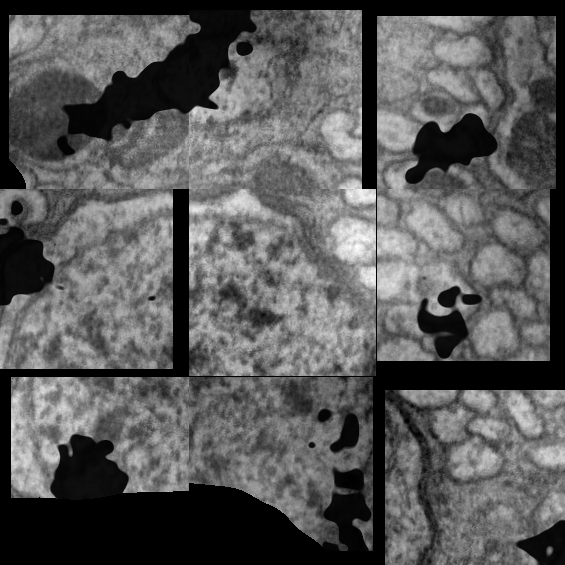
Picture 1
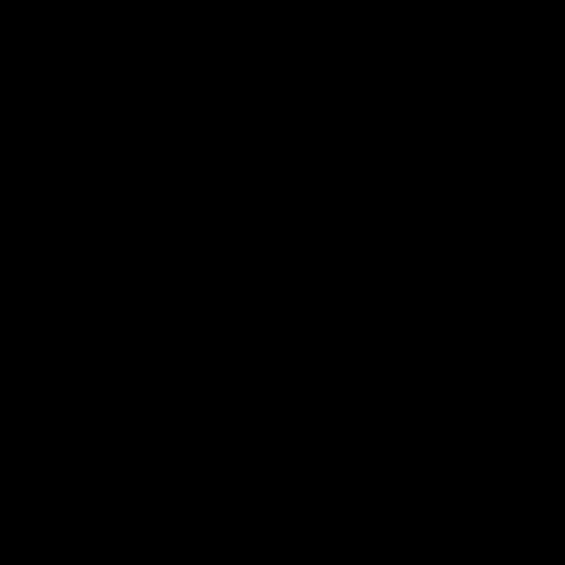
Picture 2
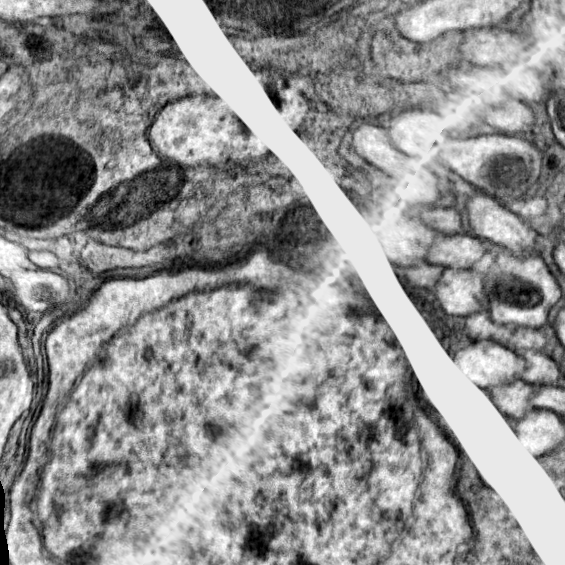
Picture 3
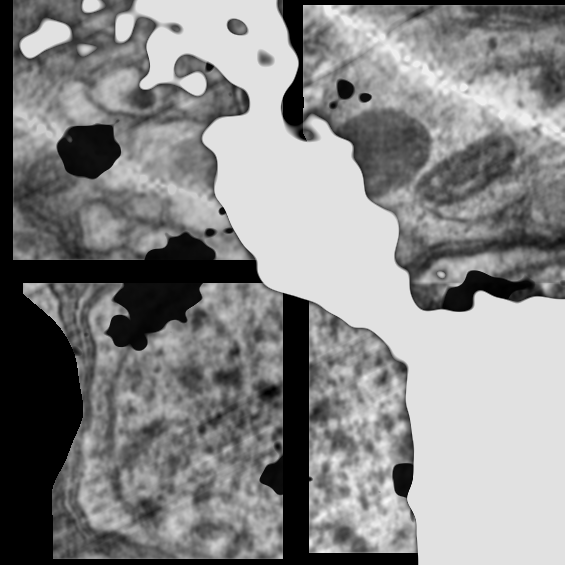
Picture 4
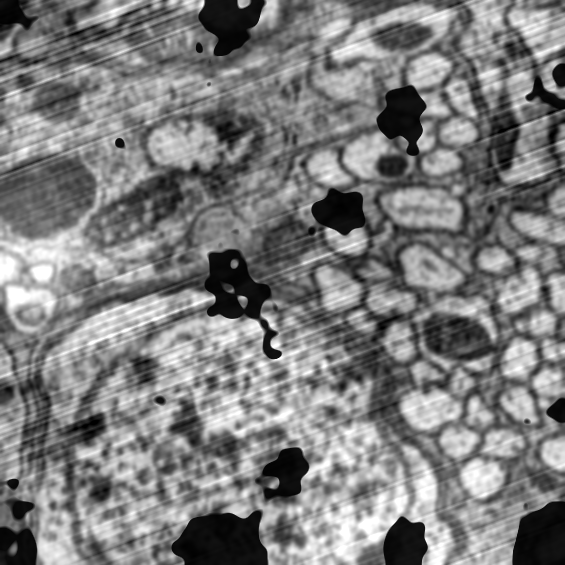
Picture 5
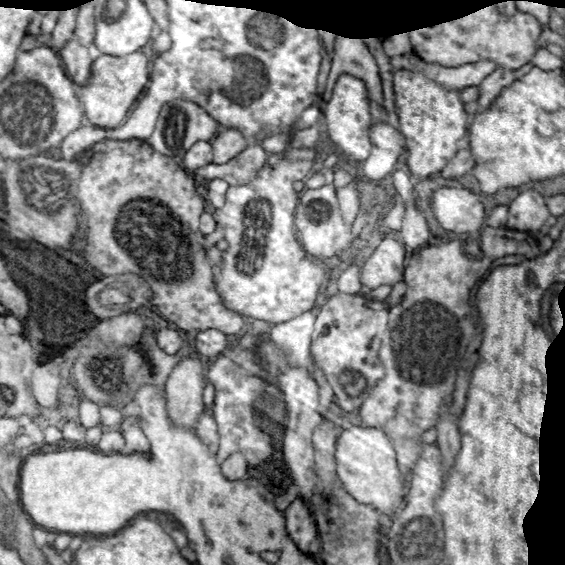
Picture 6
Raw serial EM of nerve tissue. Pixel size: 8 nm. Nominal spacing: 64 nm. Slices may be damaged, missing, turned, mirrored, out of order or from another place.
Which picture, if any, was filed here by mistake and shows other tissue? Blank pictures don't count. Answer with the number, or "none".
6

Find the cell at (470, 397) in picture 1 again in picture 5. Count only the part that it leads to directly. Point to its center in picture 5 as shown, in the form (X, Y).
(480, 418)

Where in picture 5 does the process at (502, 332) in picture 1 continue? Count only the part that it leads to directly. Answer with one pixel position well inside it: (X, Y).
(521, 360)

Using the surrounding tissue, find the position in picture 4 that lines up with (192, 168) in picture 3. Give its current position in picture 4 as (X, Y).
(521, 140)

